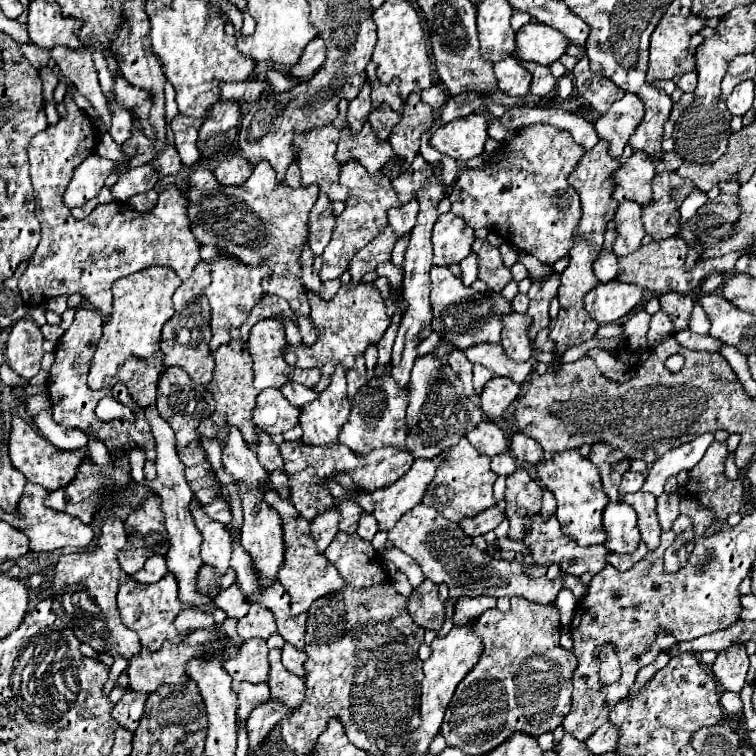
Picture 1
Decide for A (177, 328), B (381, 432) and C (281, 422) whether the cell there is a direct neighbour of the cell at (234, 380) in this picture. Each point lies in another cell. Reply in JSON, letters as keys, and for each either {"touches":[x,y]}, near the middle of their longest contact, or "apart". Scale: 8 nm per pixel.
{"A":{"touches":[213,369]},"B":"apart","C":{"touches":[253,408]}}

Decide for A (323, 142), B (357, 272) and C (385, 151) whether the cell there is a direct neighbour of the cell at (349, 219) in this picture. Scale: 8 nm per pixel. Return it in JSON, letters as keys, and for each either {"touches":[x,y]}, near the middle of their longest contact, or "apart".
{"A":{"touches":[340,184]},"B":{"touches":[365,245]},"C":{"touches":[365,167]}}

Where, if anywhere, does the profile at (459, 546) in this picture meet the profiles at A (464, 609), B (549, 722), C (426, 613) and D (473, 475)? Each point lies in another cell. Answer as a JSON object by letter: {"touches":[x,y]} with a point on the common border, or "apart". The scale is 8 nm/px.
{"A":{"touches":[477,596]},"B":{"touches":[531,600]},"C":{"touches":[444,617]},"D":{"touches":[447,517]}}

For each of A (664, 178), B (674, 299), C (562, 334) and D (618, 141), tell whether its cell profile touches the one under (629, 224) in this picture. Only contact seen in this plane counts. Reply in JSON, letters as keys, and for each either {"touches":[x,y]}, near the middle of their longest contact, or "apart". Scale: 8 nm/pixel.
{"A":{"touches":[642,220]},"B":"apart","C":{"touches":[615,211]},"D":"apart"}

